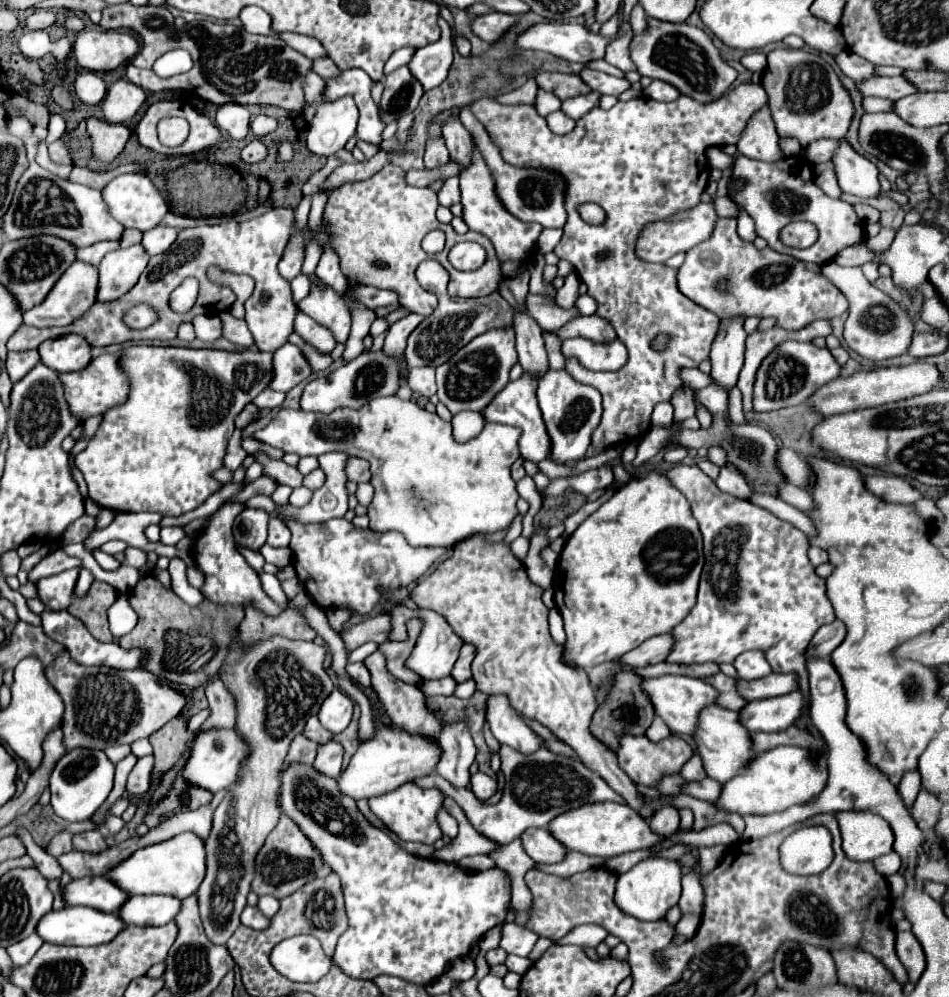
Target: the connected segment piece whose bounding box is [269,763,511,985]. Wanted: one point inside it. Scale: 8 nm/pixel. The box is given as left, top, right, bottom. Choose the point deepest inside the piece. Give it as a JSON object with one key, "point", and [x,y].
{"point":[408,916]}

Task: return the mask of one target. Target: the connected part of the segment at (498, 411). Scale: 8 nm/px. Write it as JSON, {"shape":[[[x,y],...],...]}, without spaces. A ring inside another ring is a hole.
{"shape":[[[523,373],[521,379],[511,381],[501,393],[497,393],[497,397],[489,403],[489,407],[483,411],[485,421],[493,421],[493,423],[503,423],[503,425],[511,425],[521,429],[521,441],[519,441],[519,451],[523,459],[529,461],[543,461],[549,457],[551,453],[551,441],[547,435],[547,429],[543,425],[543,417],[537,405],[537,397],[535,397],[535,389],[537,389],[537,381],[533,375]]]}

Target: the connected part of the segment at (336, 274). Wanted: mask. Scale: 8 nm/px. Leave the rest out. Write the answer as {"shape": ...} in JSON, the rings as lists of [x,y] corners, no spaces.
{"shape":[[[327,247],[321,255],[321,261],[315,269],[317,277],[323,279],[327,285],[331,285],[333,289],[337,289],[339,293],[345,293],[347,289],[347,279],[345,275],[341,273],[341,267],[339,267],[339,257],[335,255],[335,251],[331,247]]]}

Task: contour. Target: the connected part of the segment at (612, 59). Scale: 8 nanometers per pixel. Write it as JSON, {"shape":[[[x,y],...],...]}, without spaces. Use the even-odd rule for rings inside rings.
{"shape":[[[621,21],[621,23],[619,23],[619,29],[623,29],[625,35],[619,37],[619,39],[615,39],[615,41],[607,47],[605,61],[609,61],[611,65],[619,67],[621,71],[635,71],[635,67],[625,67],[625,65],[631,63],[631,61],[629,61],[629,43],[631,43],[631,37],[633,37],[631,25],[627,25],[627,23]]]}

